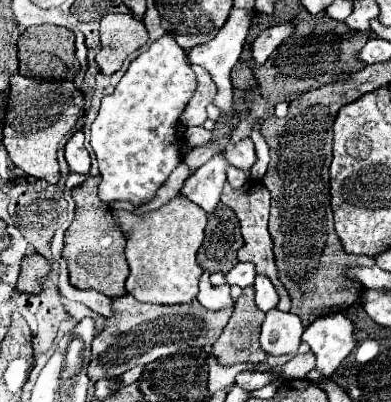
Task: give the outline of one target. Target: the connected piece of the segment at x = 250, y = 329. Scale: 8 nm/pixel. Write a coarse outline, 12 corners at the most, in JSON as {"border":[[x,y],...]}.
{"border":[[253,287],[235,301],[231,321],[213,345],[221,365],[261,363],[265,313]]}

